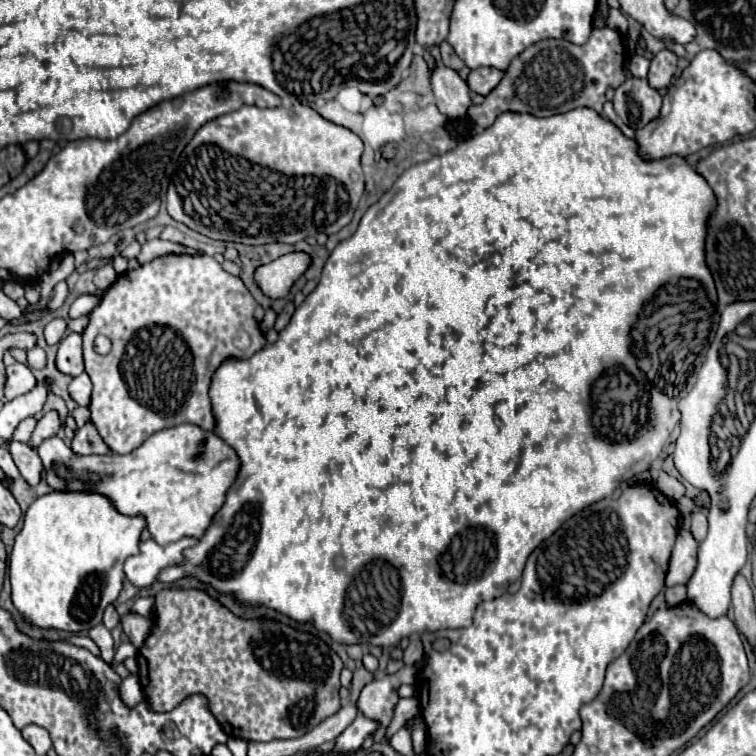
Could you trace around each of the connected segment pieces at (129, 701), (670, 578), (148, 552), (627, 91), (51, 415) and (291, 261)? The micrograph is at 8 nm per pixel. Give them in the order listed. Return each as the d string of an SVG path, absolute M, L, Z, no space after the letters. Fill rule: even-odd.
M129 675L129 679L125 679L125 683L121 685L121 697L129 707L135 707L143 699L143 689L139 685L137 675Z
M681 529L677 533L677 541L673 545L667 575L665 575L665 587L673 587L679 583L685 585L689 581L697 565L697 547L699 545L689 531Z
M183 537L169 545L157 545L153 539L143 541L139 545L139 555L129 557L123 565L125 577L139 589L151 587L157 581L159 567L163 569L163 567L181 563L183 549L193 547L195 543L197 543L197 539L191 539L191 537Z
M629 77L621 87L615 89L613 107L625 125L643 129L643 125L659 117L661 101L663 97L653 87L649 87L647 79Z
M49 411L43 419L39 419L39 423L37 423L37 427L35 427L33 435L31 435L31 447L39 447L39 443L43 443L45 439L57 435L59 427L61 427L61 421L59 421L57 413Z
M289 253L271 261L269 265L261 265L255 271L255 279L269 297L285 297L307 267L309 257L305 253Z

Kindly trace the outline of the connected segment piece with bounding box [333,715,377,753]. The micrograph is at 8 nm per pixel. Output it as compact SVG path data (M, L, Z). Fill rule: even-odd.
M357 715L357 719L335 739L335 747L333 751L335 753L353 753L361 747L361 743L365 741L367 735L375 733L377 729L377 723L363 717L363 715Z

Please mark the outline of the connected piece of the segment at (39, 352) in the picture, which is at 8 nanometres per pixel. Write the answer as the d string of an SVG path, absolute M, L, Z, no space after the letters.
M35 345L33 349L27 351L27 365L29 365L31 369L43 369L45 363L47 363L45 351L43 351L39 345Z

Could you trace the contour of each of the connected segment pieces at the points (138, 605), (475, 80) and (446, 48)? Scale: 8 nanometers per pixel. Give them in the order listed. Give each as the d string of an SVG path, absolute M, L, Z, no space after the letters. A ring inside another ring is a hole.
M137 597L135 603L133 603L133 607L131 607L131 613L147 617L151 607L153 607L153 597Z
M481 67L481 69L473 69L469 73L467 85L469 85L471 91L485 97L487 93L491 93L499 85L501 79L503 79L503 71L493 69L493 67Z
M443 41L443 43L439 45L439 49L441 49L441 61L443 61L445 67L449 67L449 69L453 69L453 71L461 71L461 69L465 67L465 63L457 57L457 53L451 49L451 45L449 45L447 41Z

